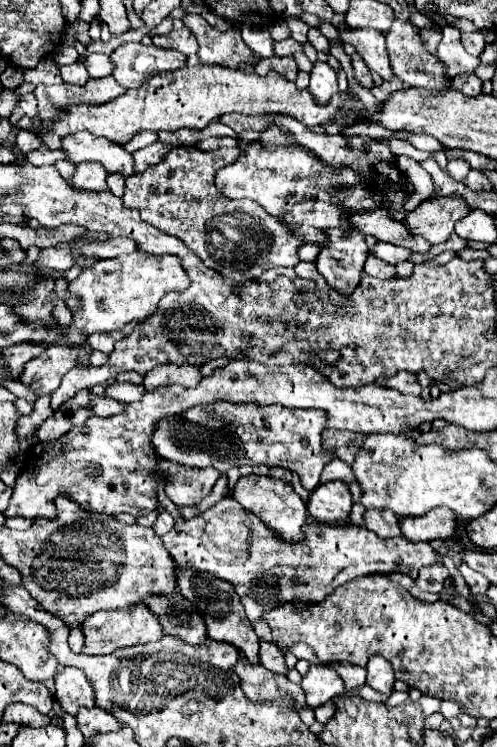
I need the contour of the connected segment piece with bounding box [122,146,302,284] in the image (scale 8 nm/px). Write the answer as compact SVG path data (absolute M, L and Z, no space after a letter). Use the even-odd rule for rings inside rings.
M178 146L168 152L158 164L148 166L140 176L126 180L124 204L136 208L142 220L160 228L166 234L180 238L206 266L230 276L238 284L252 280L268 268L296 266L298 246L302 240L290 236L274 216L258 210L254 204L226 200L214 188L214 174L238 158L240 148L218 148L204 152L196 146ZM220 232L228 242L212 242L212 234Z

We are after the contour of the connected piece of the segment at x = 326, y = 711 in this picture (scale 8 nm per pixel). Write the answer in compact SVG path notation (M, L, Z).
M330 701L328 704L324 704L324 706L314 708L314 712L316 712L316 720L318 722L328 722L328 720L334 716L336 706L332 701Z

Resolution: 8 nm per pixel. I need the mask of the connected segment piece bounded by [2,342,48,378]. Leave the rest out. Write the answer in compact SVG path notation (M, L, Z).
M22 342L22 344L14 344L10 348L4 348L4 358L12 370L12 378L18 378L22 374L22 368L28 360L40 356L48 346L46 344L30 344L30 342Z

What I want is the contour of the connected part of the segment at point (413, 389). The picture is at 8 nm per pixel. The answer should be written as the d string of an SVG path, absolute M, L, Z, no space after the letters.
M398 372L398 376L390 376L390 380L378 380L378 384L386 386L386 388L392 388L392 390L398 390L402 394L416 394L416 396L420 396L418 378L412 372Z

